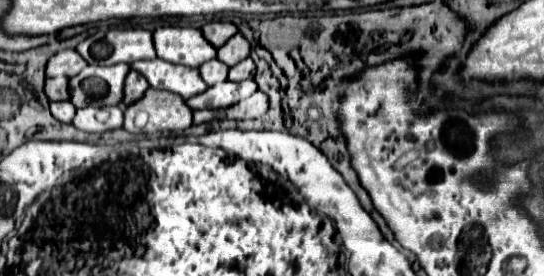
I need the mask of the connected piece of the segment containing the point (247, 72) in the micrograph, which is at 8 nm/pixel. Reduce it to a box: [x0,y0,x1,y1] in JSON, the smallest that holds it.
[229,58,255,80]

